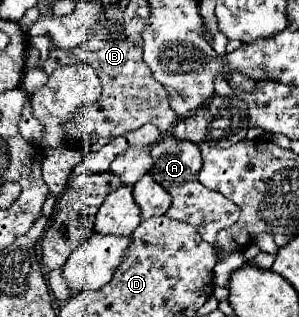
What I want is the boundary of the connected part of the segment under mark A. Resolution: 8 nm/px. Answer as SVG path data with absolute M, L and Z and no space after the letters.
M165 135L165 137L161 137L161 141L157 141L151 147L151 157L153 157L153 167L151 167L153 179L173 197L173 205L169 207L169 211L165 215L169 219L177 219L177 221L185 221L185 223L193 225L197 229L197 233L215 247L215 253L217 253L217 245L215 245L217 233L221 229L237 223L239 209L235 207L233 201L229 201L221 193L211 191L199 183L197 175L199 175L199 169L203 163L199 147L195 143L173 139L173 135Z

